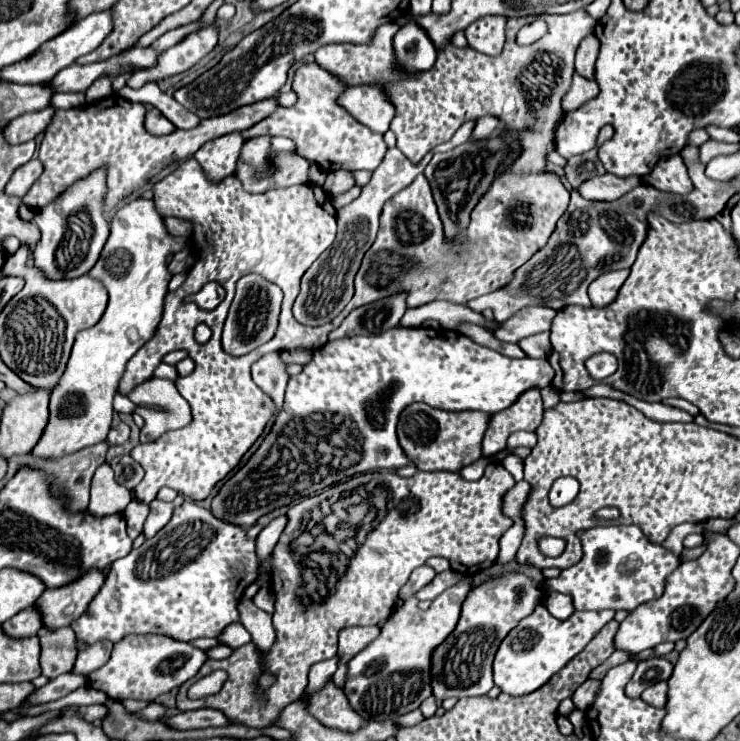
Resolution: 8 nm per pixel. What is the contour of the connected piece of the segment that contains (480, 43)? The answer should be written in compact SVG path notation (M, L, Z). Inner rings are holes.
M501 15L477 19L475 23L471 23L465 29L467 43L473 49L477 49L481 53L487 53L487 55L501 53L503 43L505 43L505 23L507 23L507 19L503 19Z

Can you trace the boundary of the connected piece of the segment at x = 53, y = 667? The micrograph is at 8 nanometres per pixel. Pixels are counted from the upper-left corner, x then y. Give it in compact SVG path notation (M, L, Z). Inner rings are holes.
M45 627L39 631L41 639L41 669L49 679L59 677L73 669L77 657L77 641L71 627L59 627L47 631Z

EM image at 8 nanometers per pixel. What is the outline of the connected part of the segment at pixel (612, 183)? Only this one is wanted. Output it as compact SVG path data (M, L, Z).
M605 173L602 176L595 176L582 184L582 189L578 188L579 193L587 200L593 201L615 201L635 189L641 183L639 177L615 177Z

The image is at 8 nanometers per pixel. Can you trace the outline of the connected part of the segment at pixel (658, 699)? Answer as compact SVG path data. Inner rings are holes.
M659 681L651 687L647 687L641 695L641 699L649 705L655 705L655 707L665 707L667 703L667 681Z

